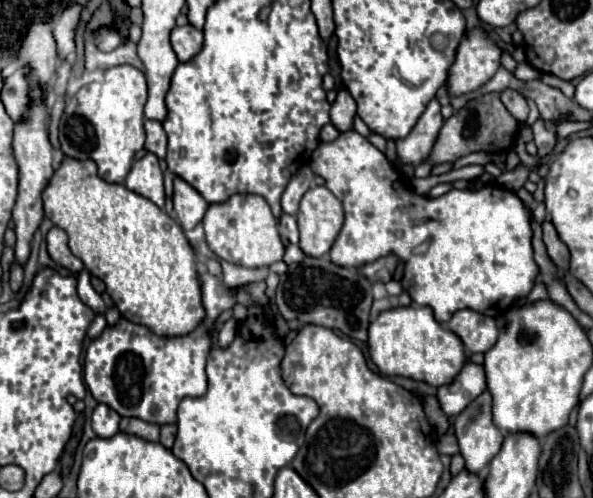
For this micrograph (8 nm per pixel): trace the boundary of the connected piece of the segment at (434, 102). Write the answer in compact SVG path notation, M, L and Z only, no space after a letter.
M432 98L426 112L420 116L416 126L412 128L410 136L396 140L396 152L402 162L416 166L428 158L428 154L434 146L434 140L444 124L440 108L442 106L440 106L438 98Z

